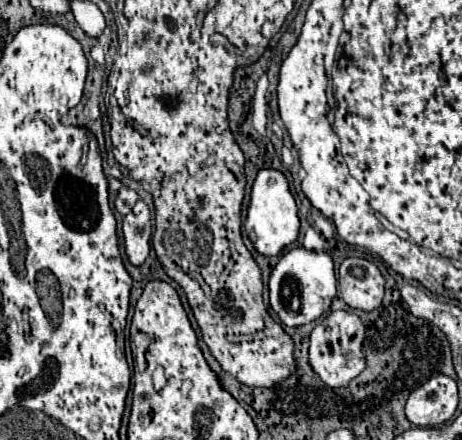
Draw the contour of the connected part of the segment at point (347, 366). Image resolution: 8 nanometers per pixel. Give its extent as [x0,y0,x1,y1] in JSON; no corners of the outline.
[309,310,365,388]

